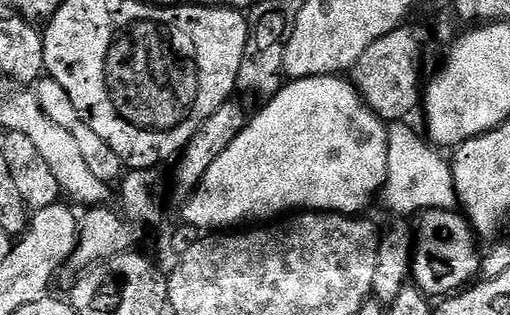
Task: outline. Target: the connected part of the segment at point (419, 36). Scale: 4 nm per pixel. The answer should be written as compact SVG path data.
M405 25L378 37L352 67L350 82L363 99L364 104L385 124L398 123L409 118L412 110L422 103L422 79L420 62L424 59L424 46L428 43L428 31L424 27Z

